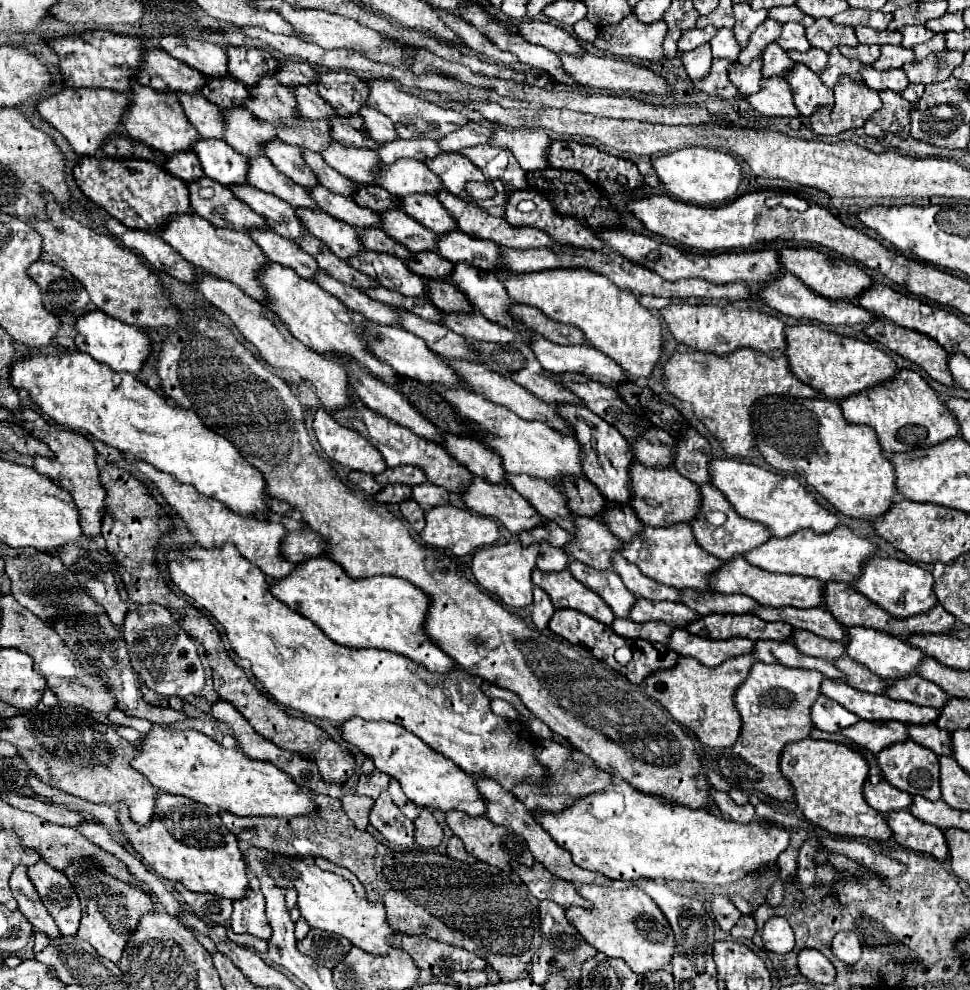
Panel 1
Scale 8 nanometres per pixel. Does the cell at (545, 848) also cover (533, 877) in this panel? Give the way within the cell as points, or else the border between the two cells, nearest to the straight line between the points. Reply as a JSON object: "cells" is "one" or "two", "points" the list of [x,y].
{"cells":"two","points":[[536,861],[540,862],[545,867],[545,870],[548,870],[553,876],[562,878],[576,886]]}

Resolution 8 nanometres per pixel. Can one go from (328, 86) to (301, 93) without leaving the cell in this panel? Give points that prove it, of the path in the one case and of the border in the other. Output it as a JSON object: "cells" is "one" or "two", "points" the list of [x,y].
{"cells":"two","points":[[315,88],[318,90],[318,93],[327,102],[329,102],[331,106],[333,106],[333,108],[336,110],[336,115]]}

